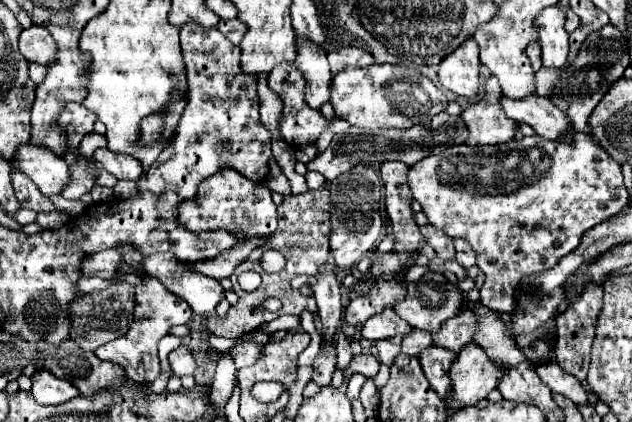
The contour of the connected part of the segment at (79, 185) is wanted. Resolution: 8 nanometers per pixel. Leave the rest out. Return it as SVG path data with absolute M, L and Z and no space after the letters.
M77 161L71 167L71 181L63 191L63 197L67 199L81 199L81 195L89 193L95 185L95 177L87 173L87 163L85 161Z

